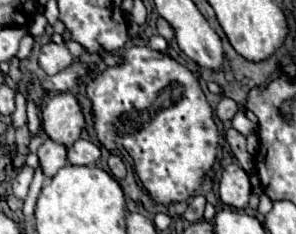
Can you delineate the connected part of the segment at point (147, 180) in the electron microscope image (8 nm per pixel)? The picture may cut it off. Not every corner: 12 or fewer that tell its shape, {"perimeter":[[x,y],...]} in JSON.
{"perimeter":[[126,49],[86,85],[94,133],[156,205],[192,197],[218,129],[186,65]]}

